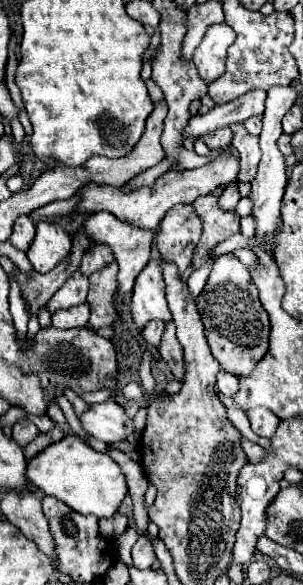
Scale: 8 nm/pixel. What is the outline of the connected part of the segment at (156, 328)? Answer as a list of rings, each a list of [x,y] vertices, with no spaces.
[[[152,321],[146,325],[144,329],[144,341],[148,345],[154,345],[154,347],[160,347],[160,341],[162,341],[162,333],[164,333],[164,323],[162,321]]]

